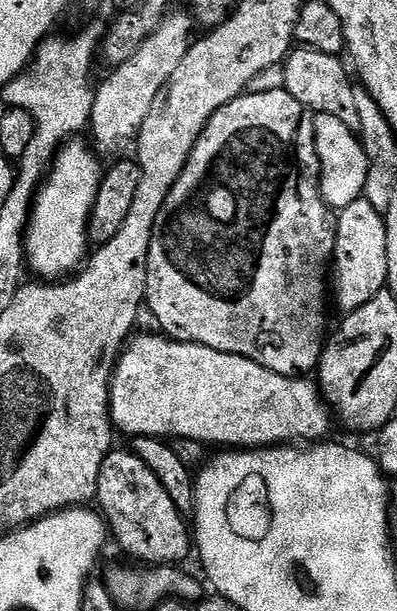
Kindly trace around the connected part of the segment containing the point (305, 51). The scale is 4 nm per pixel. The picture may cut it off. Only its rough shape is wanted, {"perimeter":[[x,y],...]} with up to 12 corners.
{"perimeter":[[297,47],[285,89],[314,114],[360,132],[343,59]]}

